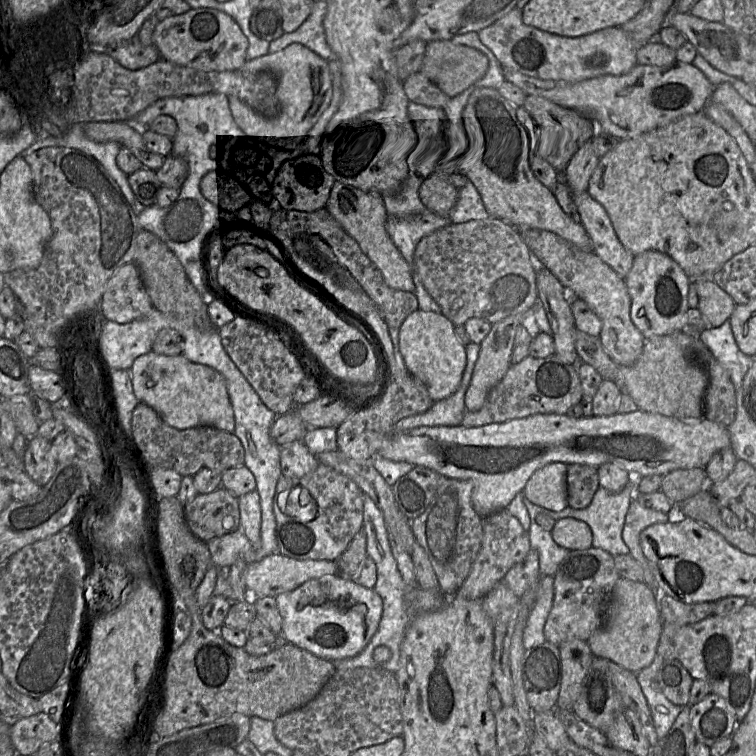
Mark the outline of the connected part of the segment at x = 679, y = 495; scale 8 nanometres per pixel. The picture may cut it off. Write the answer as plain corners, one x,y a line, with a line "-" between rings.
704,468
678,469
663,475
660,491
678,504
708,488
708,484

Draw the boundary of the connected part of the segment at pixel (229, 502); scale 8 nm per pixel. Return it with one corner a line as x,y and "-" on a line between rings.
223,486
207,494
198,493
191,502
184,505
184,517
189,530
200,540
208,542
238,530
240,526
238,497

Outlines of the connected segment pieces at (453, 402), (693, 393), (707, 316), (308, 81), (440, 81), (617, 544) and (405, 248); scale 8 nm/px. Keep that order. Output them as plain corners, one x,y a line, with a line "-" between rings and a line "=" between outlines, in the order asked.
480,344
466,346
467,363
458,389
449,397
435,401
424,413
403,418
395,425
395,433
403,433
422,426
461,425
466,410
465,395
480,353
=
576,329
574,340
581,361
592,365
603,379
613,381
621,392
634,400
639,409
682,420
697,420
704,417
708,374
704,367
690,359
693,344
699,338
686,335
681,330
645,338
641,355
630,366
615,363
599,336
592,336
=
711,276
699,278
697,294
697,309
706,327
716,328
729,319
736,304
=
292,43
274,54
246,61
239,71
269,71
277,76
276,97
281,103
281,112
277,117
265,117
236,95
229,95
229,106
238,126
267,141
280,145
297,145
320,119
332,100
332,76
328,62
299,43
=
450,40
432,41
427,45
420,73
451,100
480,81
485,76
487,69
487,58
475,50
454,45
=
638,472
629,473
630,480
622,491
612,493
600,486
595,493
592,502
584,509
574,509
567,506
560,511
550,511
544,508
543,513
550,515
554,520
566,517
582,520
591,527
594,547
601,548
613,556
618,554
628,554
630,550
622,538
622,531
630,503
635,498
638,480
642,477
=
423,212
409,218
393,218
390,220
391,238
404,258
413,264
413,255
422,238
452,223
452,217

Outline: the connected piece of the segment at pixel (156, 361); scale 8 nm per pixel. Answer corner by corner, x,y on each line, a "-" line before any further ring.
152,350
134,360
130,373
138,400
152,407
168,425
177,429
211,426
234,433
234,411
226,380
214,368
192,362
183,354
169,356

